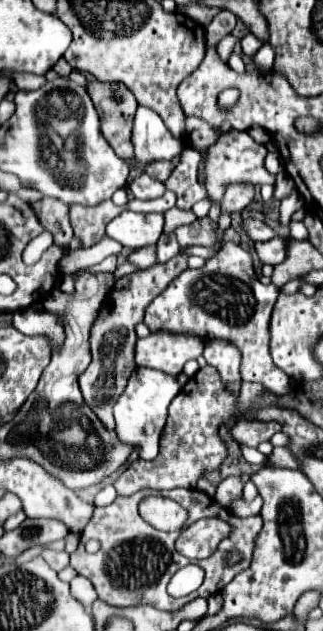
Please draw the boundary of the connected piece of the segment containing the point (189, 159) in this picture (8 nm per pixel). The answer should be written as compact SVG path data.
M187 147L181 153L179 165L173 169L169 179L165 181L165 187L177 193L177 207L179 209L191 209L197 201L207 197L207 191L197 181L197 169L199 169L201 155Z

